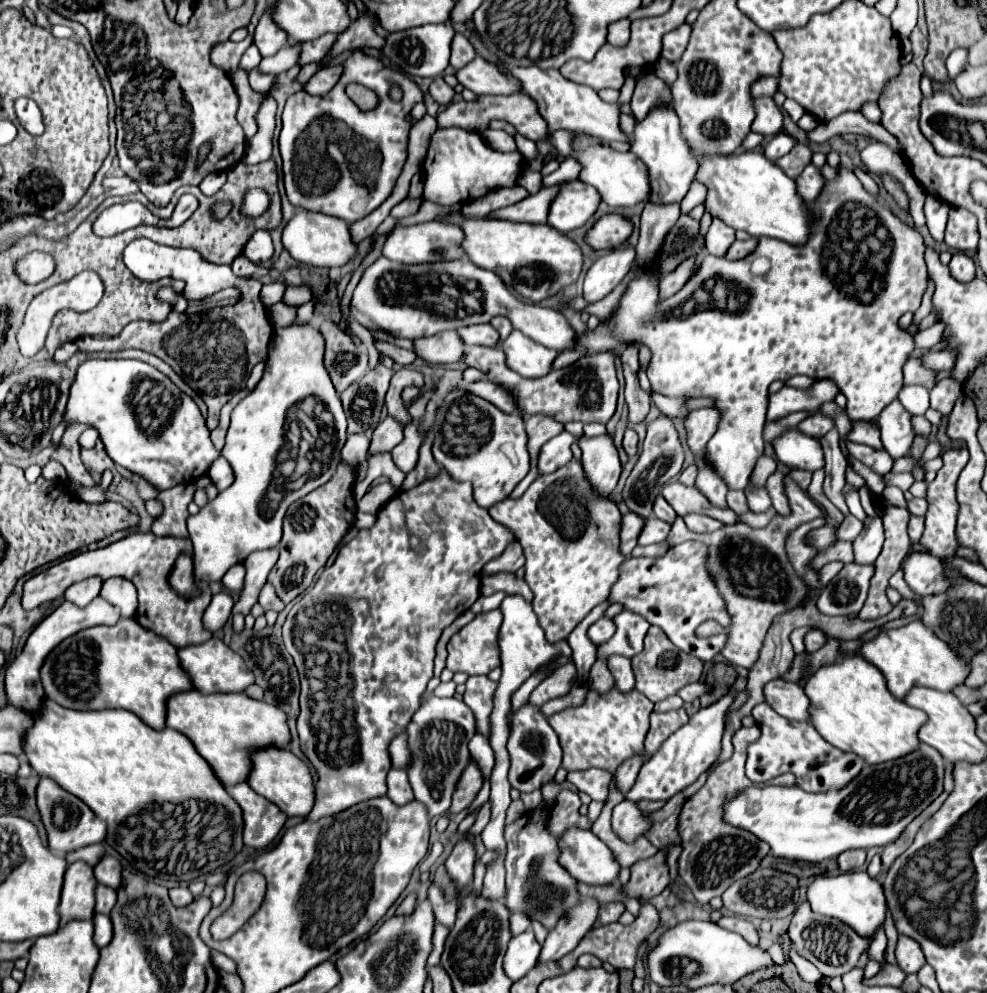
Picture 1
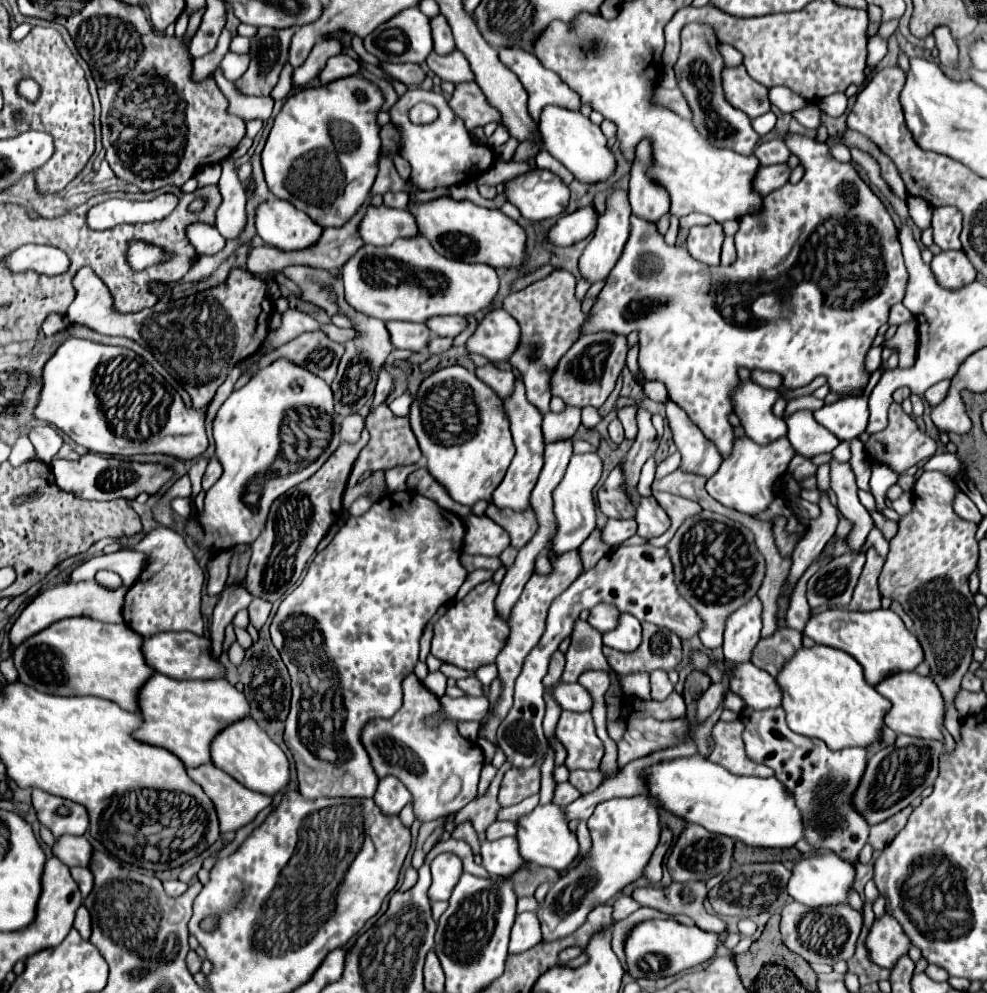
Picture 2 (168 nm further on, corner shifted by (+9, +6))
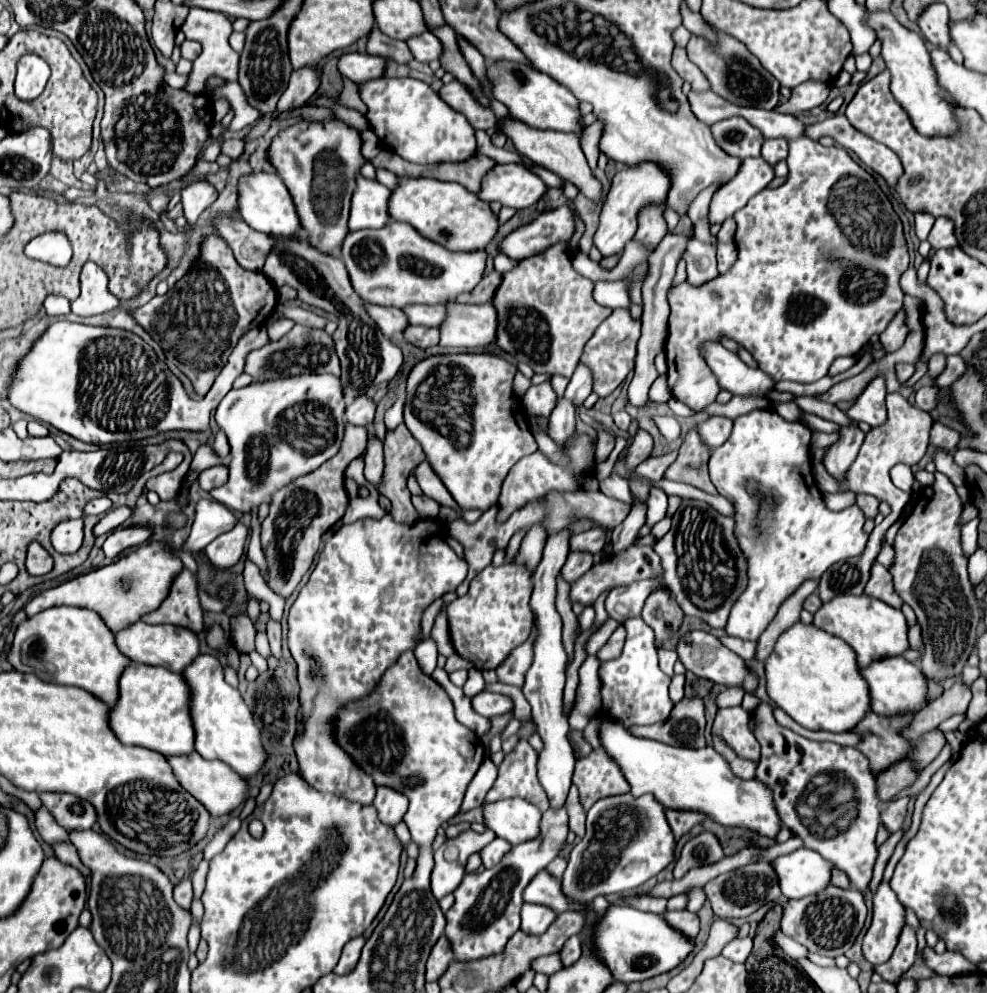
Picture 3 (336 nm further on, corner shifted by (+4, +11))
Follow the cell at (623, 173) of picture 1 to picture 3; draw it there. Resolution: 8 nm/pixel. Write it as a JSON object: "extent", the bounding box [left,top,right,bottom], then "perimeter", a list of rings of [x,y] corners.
{"extent":[488,61,586,139],"perimeter":[[[496,61],[488,67],[488,77],[492,81],[492,91],[498,101],[502,101],[510,115],[516,119],[528,123],[528,125],[544,125],[546,129],[554,131],[566,131],[576,133],[578,139],[582,139],[582,133],[586,125],[582,125],[582,113],[580,113],[580,101],[558,81],[548,77],[546,73],[540,73],[536,69],[530,69],[520,63],[510,61]]]}

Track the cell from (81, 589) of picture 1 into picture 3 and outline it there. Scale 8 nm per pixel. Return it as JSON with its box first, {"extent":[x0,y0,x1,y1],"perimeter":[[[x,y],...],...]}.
{"extent":[172,499,236,571],"perimeter":[[[200,499],[196,505],[196,519],[192,525],[192,533],[182,545],[182,549],[172,549],[174,555],[182,561],[184,567],[190,571],[196,571],[196,561],[192,553],[202,551],[210,541],[214,541],[218,535],[230,531],[236,525],[236,517],[232,511],[228,511],[224,505],[218,501],[208,501]]]}

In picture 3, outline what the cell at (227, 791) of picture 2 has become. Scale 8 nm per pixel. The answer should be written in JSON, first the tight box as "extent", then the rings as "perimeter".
{"extent":[168,753,259,817],"perimeter":[[[190,753],[190,755],[180,755],[180,757],[168,757],[180,785],[188,789],[208,811],[212,817],[222,817],[232,813],[236,807],[240,807],[246,799],[256,797],[259,794],[259,787],[248,785],[244,777],[240,777],[230,765],[224,765],[222,761],[210,761],[200,757],[200,753]]]}

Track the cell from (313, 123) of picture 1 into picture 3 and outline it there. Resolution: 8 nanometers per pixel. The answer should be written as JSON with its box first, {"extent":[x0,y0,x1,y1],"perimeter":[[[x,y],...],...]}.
{"extent":[266,117,366,253],"perimeter":[[[338,117],[326,121],[304,119],[282,129],[272,139],[266,155],[288,187],[312,245],[322,253],[332,253],[348,235],[350,201],[356,191],[360,167],[366,163],[362,157],[360,131]]]}

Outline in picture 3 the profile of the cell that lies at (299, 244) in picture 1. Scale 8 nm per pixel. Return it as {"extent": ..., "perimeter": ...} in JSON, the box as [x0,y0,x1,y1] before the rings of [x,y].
{"extent":[240,173,302,237],"perimeter":[[[250,173],[248,177],[240,179],[240,213],[242,219],[256,231],[268,233],[268,235],[282,235],[290,237],[302,231],[300,217],[296,213],[296,205],[284,187],[282,179],[274,173]]]}

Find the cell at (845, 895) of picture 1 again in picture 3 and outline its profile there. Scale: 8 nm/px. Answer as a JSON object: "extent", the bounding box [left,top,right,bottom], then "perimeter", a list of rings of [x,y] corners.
{"extent":[772,847,836,899],"perimeter":[[[806,847],[774,859],[772,865],[780,877],[782,895],[788,899],[802,899],[820,893],[820,889],[830,885],[832,871],[836,867],[832,861]]]}

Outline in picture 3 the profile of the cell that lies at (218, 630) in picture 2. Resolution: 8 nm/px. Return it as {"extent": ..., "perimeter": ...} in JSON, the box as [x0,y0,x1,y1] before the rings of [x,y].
{"extent":[182,653,268,777],"perimeter":[[[216,653],[198,655],[182,675],[192,689],[196,751],[204,759],[220,759],[228,763],[242,777],[254,777],[260,773],[260,769],[264,769],[264,761],[268,761],[268,753],[264,753],[264,743],[260,741],[260,727],[256,725],[252,711],[246,707],[240,691],[224,681],[222,663],[218,661]]]}

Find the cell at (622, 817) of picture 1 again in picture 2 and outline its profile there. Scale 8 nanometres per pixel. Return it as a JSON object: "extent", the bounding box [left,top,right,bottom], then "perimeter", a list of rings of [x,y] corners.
{"extent":[537,794,661,942],"perimeter":[[[645,794],[601,802],[587,820],[587,828],[591,834],[591,850],[587,858],[577,858],[577,864],[563,872],[563,876],[549,888],[545,902],[537,912],[543,940],[547,942],[573,934],[595,906],[605,904],[623,888],[635,884],[643,876],[661,834],[657,806]]]}

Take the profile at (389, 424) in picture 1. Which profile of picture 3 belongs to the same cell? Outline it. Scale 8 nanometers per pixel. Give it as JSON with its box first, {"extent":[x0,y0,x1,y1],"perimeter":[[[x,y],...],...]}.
{"extent":[262,427,368,597],"perimeter":[[[346,427],[340,451],[320,465],[316,471],[298,477],[290,485],[274,493],[270,503],[270,515],[262,523],[262,549],[268,565],[268,587],[280,597],[292,595],[302,575],[310,569],[316,551],[320,549],[322,535],[342,517],[348,505],[348,493],[344,487],[344,471],[352,459],[356,459],[368,443],[366,427]]]}

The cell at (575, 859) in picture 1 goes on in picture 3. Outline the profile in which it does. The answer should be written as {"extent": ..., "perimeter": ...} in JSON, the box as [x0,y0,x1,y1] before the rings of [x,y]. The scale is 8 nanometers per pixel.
{"extent":[484,797,540,845],"perimeter":[[[518,797],[484,805],[484,819],[486,827],[512,845],[540,837],[540,809]]]}

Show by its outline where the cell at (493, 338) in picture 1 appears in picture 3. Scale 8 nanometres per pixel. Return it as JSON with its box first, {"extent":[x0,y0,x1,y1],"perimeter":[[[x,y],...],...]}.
{"extent":[404,305,446,327],"perimeter":[[[408,305],[404,309],[410,325],[440,327],[446,317],[446,305]]]}

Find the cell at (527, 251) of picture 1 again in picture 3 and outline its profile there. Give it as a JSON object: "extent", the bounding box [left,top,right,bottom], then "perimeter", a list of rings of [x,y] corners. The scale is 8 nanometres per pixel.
{"extent":[388,177,500,251],"perimeter":[[[422,177],[420,179],[400,179],[400,185],[396,187],[396,191],[392,191],[388,211],[394,221],[410,223],[420,235],[444,245],[448,251],[484,251],[496,239],[498,227],[500,227],[498,215],[490,209],[488,201],[482,201],[478,195],[468,193],[468,189],[464,189],[462,185],[422,179]]]}

